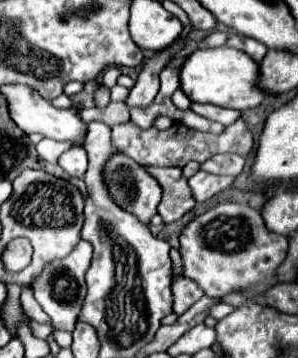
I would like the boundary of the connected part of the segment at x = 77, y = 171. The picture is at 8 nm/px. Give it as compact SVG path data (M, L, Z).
M72 147L58 159L58 165L70 175L70 177L84 177L88 167L88 157L84 147Z

